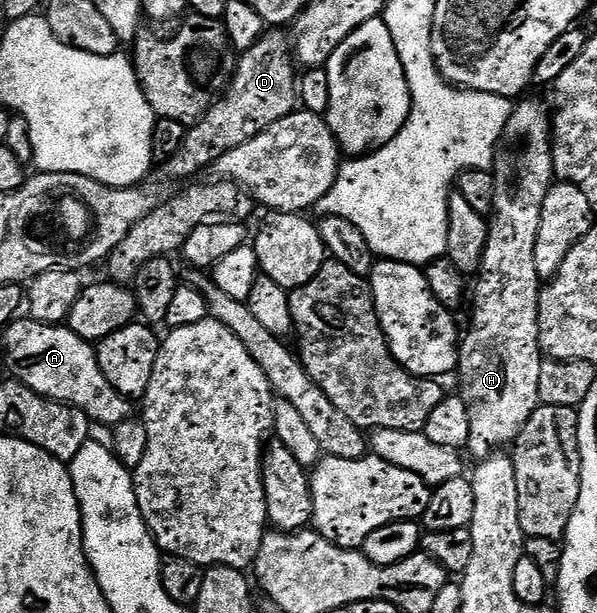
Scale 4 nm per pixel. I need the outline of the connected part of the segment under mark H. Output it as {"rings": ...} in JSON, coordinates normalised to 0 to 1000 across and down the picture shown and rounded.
{"rings":[[[878,160],[878,168],[864,166],[861,170],[853,197],[846,204],[846,210],[836,225],[836,238],[829,243],[829,264],[826,268],[826,284],[829,289],[829,343],[819,352],[819,369],[816,372],[816,400],[809,408],[809,426],[802,432],[799,454],[802,457],[792,462],[792,488],[796,481],[796,502],[789,507],[789,535],[781,535],[779,545],[774,548],[769,561],[769,597],[765,600],[765,613],[769,612],[769,625],[772,643],[779,661],[786,667],[786,719],[781,726],[781,734],[789,736],[791,750],[801,752],[814,749],[819,742],[827,742],[848,726],[861,724],[863,715],[873,706],[873,700],[886,687],[889,675],[896,672],[896,666],[905,662],[903,643],[899,641],[899,628],[906,623],[906,595],[913,591],[910,566],[903,560],[903,478],[906,473],[906,457],[899,445],[899,374],[906,374],[906,341],[913,321],[920,321],[920,308],[931,297],[933,287],[930,271],[926,269],[926,256],[923,254],[923,241],[926,238],[926,188],[916,175],[903,162]]]}

